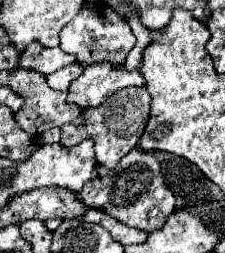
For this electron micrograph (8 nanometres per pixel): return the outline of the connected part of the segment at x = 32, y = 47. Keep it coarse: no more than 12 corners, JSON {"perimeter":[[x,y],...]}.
{"perimeter":[[30,43],[18,67],[50,75],[76,61],[60,47]]}

